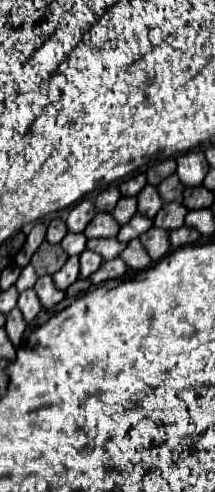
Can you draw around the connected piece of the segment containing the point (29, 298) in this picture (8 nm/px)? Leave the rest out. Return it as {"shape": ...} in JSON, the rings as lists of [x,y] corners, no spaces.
{"shape":[[[33,290],[21,292],[21,294],[19,294],[17,308],[21,310],[25,322],[31,322],[31,320],[39,314],[39,310],[41,310],[41,304],[39,304],[39,300],[37,300],[37,294],[35,294]]]}

